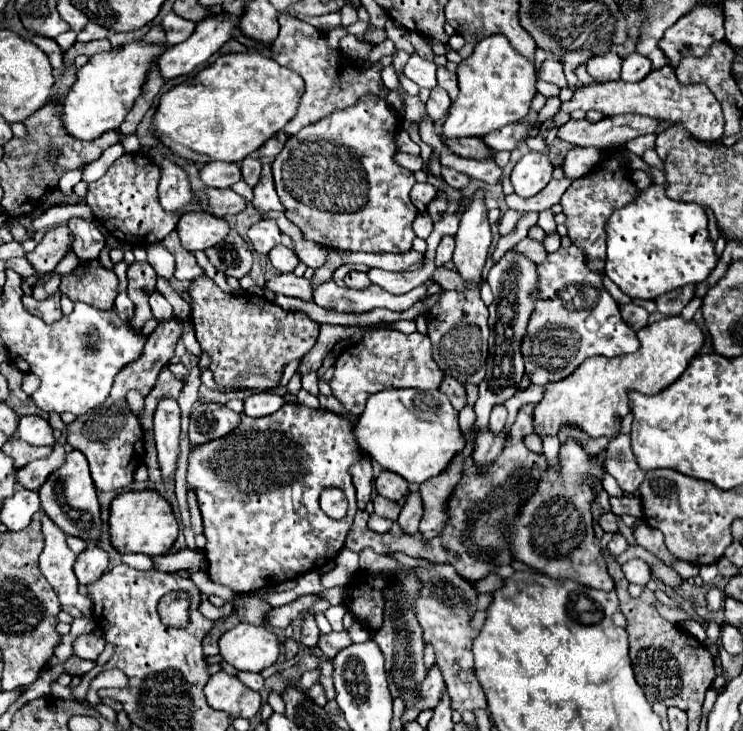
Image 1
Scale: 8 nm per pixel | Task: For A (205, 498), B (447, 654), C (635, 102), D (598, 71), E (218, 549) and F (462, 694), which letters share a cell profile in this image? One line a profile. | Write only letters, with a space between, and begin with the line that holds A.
A E
B F
C
D

